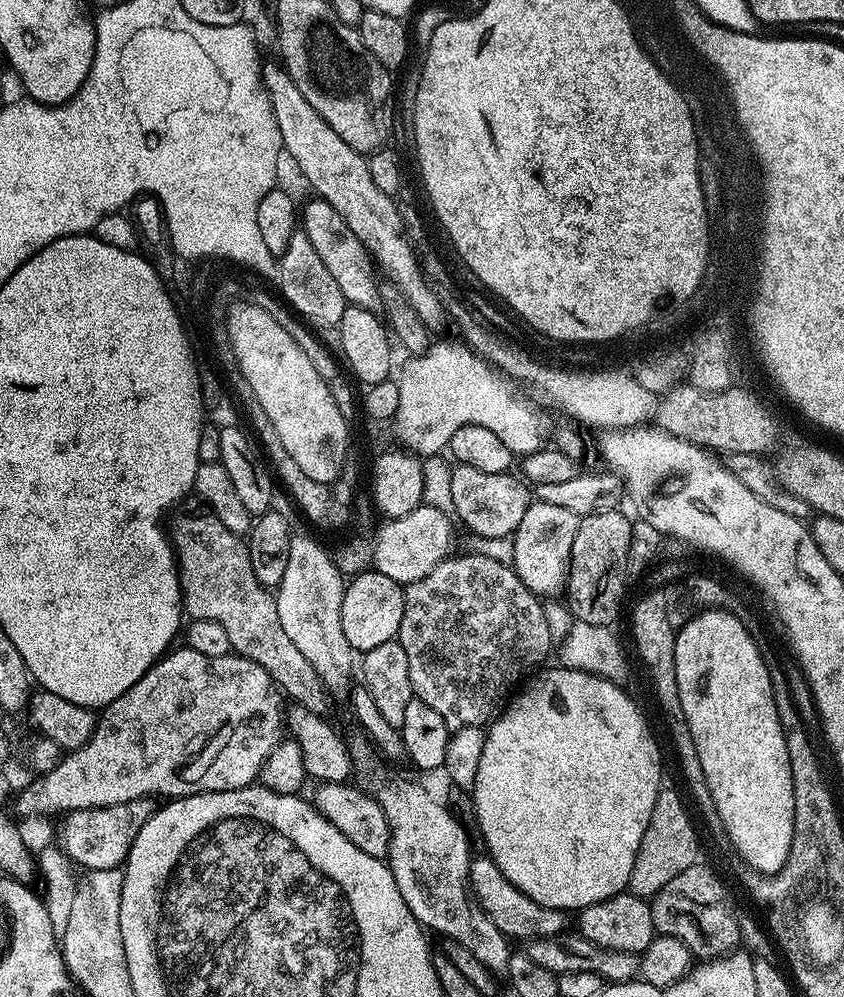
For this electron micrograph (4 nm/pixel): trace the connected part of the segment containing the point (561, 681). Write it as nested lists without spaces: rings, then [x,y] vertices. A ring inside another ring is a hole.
[[[545,667],[536,674],[541,676],[533,675],[533,680],[528,685],[525,683],[507,701],[503,711],[487,725],[482,758],[478,762],[478,778],[474,778],[474,786],[470,791],[478,814],[478,826],[482,826],[487,855],[492,857],[498,870],[502,870],[502,874],[506,874],[506,878],[510,878],[510,882],[514,882],[514,886],[522,890],[522,894],[534,898],[534,902],[544,908],[579,910],[611,896],[621,895],[627,889],[630,870],[634,870],[634,858],[638,858],[638,846],[642,846],[642,834],[646,834],[646,826],[650,826],[650,814],[654,814],[654,802],[658,802],[662,787],[660,748],[648,729],[647,718],[640,713],[639,706],[624,693],[625,689],[621,685],[589,672],[580,672],[576,668],[555,667]]]

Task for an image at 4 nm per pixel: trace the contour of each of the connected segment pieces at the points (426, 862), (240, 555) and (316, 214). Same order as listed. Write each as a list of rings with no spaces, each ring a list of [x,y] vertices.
[[[363,735],[360,736],[350,740],[352,763],[357,769],[365,768],[368,772],[373,771],[362,781],[362,784],[378,802],[378,806],[382,806],[386,814],[386,822],[392,831],[386,863],[398,886],[398,894],[402,894],[406,906],[410,906],[414,918],[425,929],[433,928],[434,931],[441,932],[441,937],[462,942],[462,946],[466,946],[466,950],[470,950],[470,954],[474,954],[474,958],[478,958],[478,962],[482,962],[482,966],[486,966],[494,974],[507,973],[508,963],[514,952],[513,949],[508,949],[510,947],[508,937],[502,934],[502,930],[498,930],[498,926],[494,926],[494,922],[490,922],[490,918],[481,910],[470,891],[468,882],[470,853],[468,839],[462,826],[452,817],[447,803],[440,801],[439,804],[422,785],[415,784],[412,780],[403,780],[388,768],[376,768],[377,753],[373,745]]]
[[[211,514],[205,516],[176,516],[172,520],[172,532],[170,528],[170,543],[176,554],[176,567],[180,574],[180,594],[182,608],[189,612],[192,620],[209,620],[218,622],[222,630],[226,630],[226,638],[230,638],[232,652],[238,656],[250,658],[250,662],[258,662],[266,674],[275,682],[277,689],[285,697],[288,696],[299,707],[310,710],[314,714],[327,717],[328,692],[326,681],[318,678],[314,666],[302,658],[302,650],[294,646],[282,627],[282,621],[278,619],[278,606],[275,595],[269,589],[261,586],[254,574],[254,566],[250,560],[247,543],[237,533],[231,532],[218,522],[218,518]]]
[[[312,198],[308,205],[302,208],[302,230],[310,238],[310,246],[318,250],[318,258],[322,258],[326,270],[330,270],[330,275],[334,277],[334,282],[338,282],[338,290],[342,290],[345,301],[348,304],[357,304],[360,308],[365,308],[371,312],[376,312],[381,307],[380,288],[376,285],[377,269],[374,261],[369,256],[368,251],[358,242],[354,230],[346,226],[342,219],[342,214],[330,206],[330,202],[319,198]]]

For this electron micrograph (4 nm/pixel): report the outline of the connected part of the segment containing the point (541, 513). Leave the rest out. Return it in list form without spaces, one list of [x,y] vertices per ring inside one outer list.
[[[536,500],[535,502],[528,505],[526,515],[522,517],[522,522],[518,522],[518,530],[511,537],[511,567],[515,568],[518,578],[524,583],[524,585],[531,591],[535,596],[541,598],[552,598],[557,594],[555,592],[563,593],[568,583],[568,567],[570,566],[570,554],[574,550],[574,534],[578,534],[578,526],[580,525],[580,517],[575,516],[570,510],[565,510],[563,506],[550,506],[550,502],[542,502]]]

